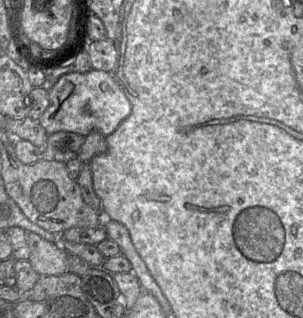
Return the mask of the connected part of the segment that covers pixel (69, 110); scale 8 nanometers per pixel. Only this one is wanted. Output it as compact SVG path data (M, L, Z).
M92 69L86 73L67 73L59 78L48 93L49 106L38 120L49 135L70 131L84 136L92 132L108 136L132 110L130 101L114 77L114 72Z

